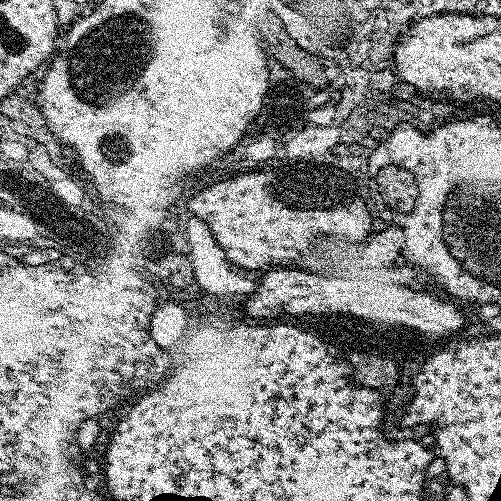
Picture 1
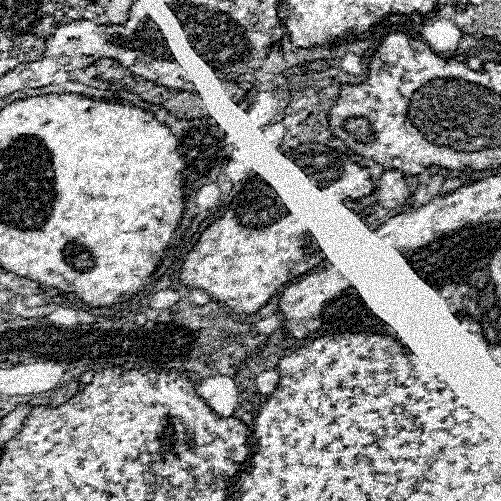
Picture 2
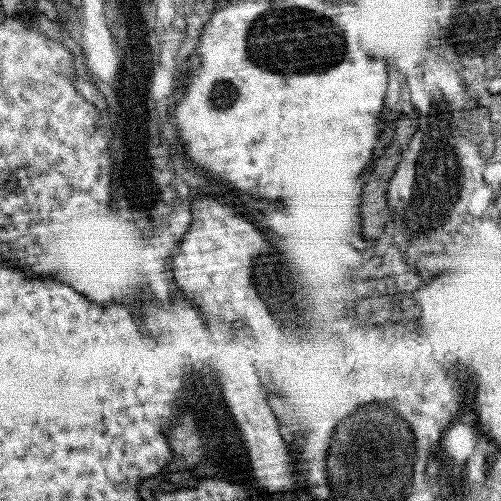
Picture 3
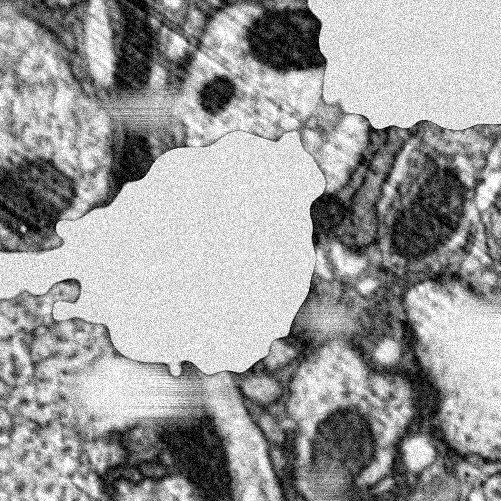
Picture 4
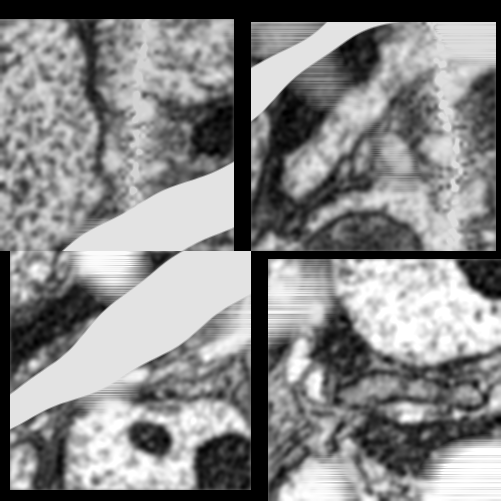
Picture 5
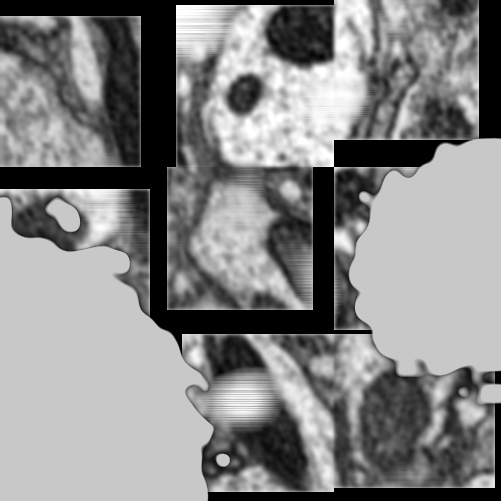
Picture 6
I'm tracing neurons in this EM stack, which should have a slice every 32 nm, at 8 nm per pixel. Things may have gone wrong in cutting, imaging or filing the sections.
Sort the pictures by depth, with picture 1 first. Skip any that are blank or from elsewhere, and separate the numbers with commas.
1, 3, 5, 2, 6, 4

